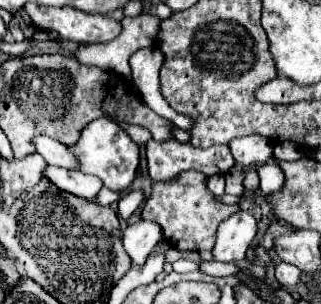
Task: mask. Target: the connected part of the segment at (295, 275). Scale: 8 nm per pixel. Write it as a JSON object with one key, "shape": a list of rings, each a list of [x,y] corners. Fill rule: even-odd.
{"shape":[[[279,262],[279,264],[275,266],[275,278],[277,278],[277,282],[279,282],[281,286],[293,286],[293,284],[297,284],[299,276],[301,276],[299,268],[295,268],[295,266],[291,266],[291,264]]]}

